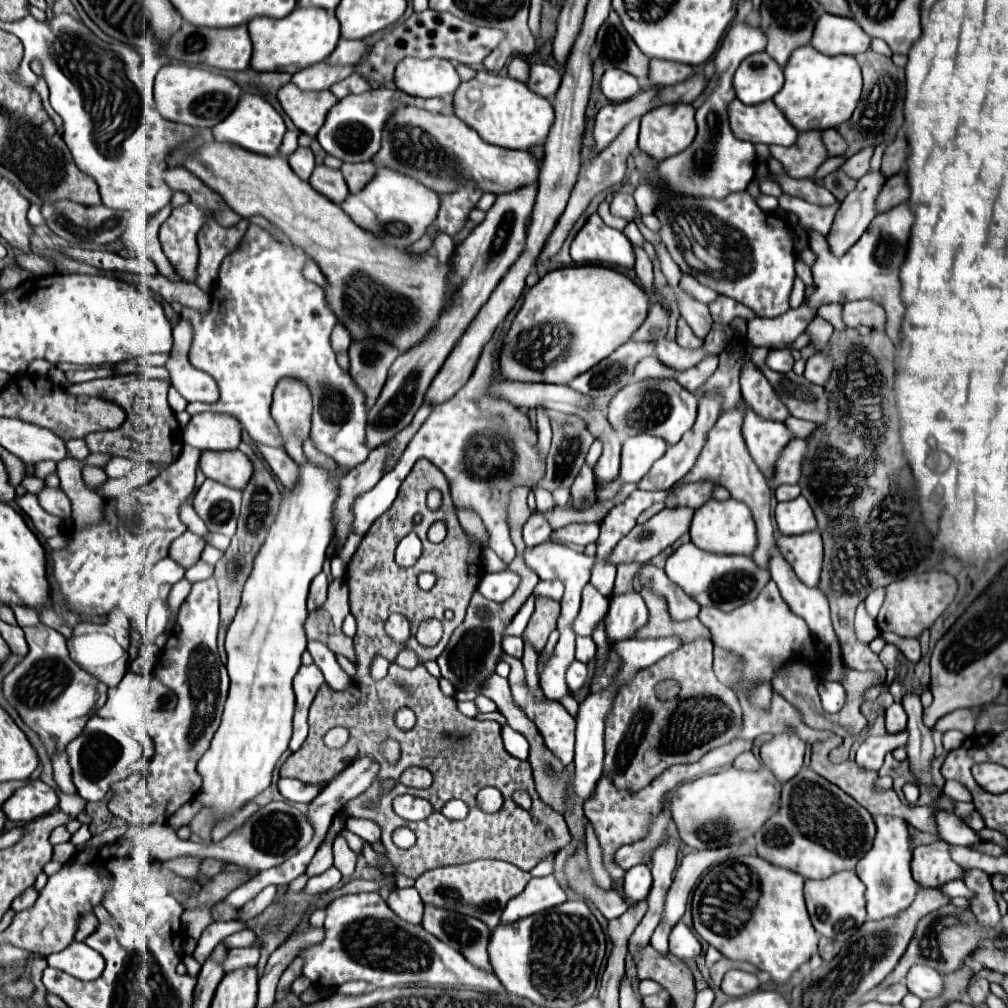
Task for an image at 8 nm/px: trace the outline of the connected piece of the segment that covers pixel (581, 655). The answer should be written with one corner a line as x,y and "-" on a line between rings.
578,637
576,639
576,659
580,659
582,663
590,663
596,655
596,643
592,641
592,637

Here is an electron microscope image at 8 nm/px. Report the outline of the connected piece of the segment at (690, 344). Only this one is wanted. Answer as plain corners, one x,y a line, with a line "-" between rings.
681,317
677,322
676,341
681,347
688,349
697,349
702,345
700,338
694,335
690,327

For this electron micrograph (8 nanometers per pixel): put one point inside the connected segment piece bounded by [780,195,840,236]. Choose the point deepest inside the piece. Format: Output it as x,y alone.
811,217

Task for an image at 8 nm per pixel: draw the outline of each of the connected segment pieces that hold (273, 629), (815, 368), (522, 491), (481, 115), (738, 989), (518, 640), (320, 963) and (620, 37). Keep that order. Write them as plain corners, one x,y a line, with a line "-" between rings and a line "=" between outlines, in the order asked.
314,463
300,465
300,481
298,485
282,497
282,505
276,517
276,523
270,527
270,533
260,547
254,569
244,585
240,609
228,627
226,633
226,653
228,653
228,675
230,675
230,691
222,713
222,725
216,731
210,749
198,761
198,773
202,775
202,787
196,795
204,807
212,807
218,819
224,819
262,793
272,779
272,771
280,755
288,749
288,741
292,735
292,713
294,713
294,691
292,679
300,667
300,657
306,649
306,633
304,621
308,617
306,611
306,595
312,579
322,571
322,563
326,559
326,549
330,545
334,527
332,527
332,505
338,495
338,481
344,473
336,469
334,473
318,469
=
828,355
810,357
810,359
808,359
808,367
806,367
806,371
804,371
804,377
806,377
810,383
826,385
832,371
834,371
834,361
832,361
=
516,487
512,491
512,497
510,497
510,529
512,529
512,541
514,541
514,545
518,549
518,553
522,553
526,549
520,531
522,531
522,525
532,515
528,505
526,505
528,493
530,493
528,487
=
486,69
476,71
474,79
460,83
454,95
454,113
468,127
472,127
486,143
522,151
542,145
554,119
554,111
548,99
528,91
522,81
502,77
=
728,971
722,979
722,991
730,997
742,997
742,995
748,995
752,991
758,989
758,977
752,975
752,973
746,973
746,971
=
506,635
502,639
502,647
504,647
504,653
512,655
512,657
522,657
522,637
512,637
512,635
=
358,893
334,899
326,909
326,937
316,947
302,951
302,973
316,987
338,987
346,981
364,979
374,987
404,987
426,983
430,987
466,987
474,991
500,991
494,973
472,965
422,925
398,919
379,893
=
610,11
610,17
602,23
596,45
606,67
624,69
638,79
648,77
650,59
636,47
632,37
626,33
616,11

